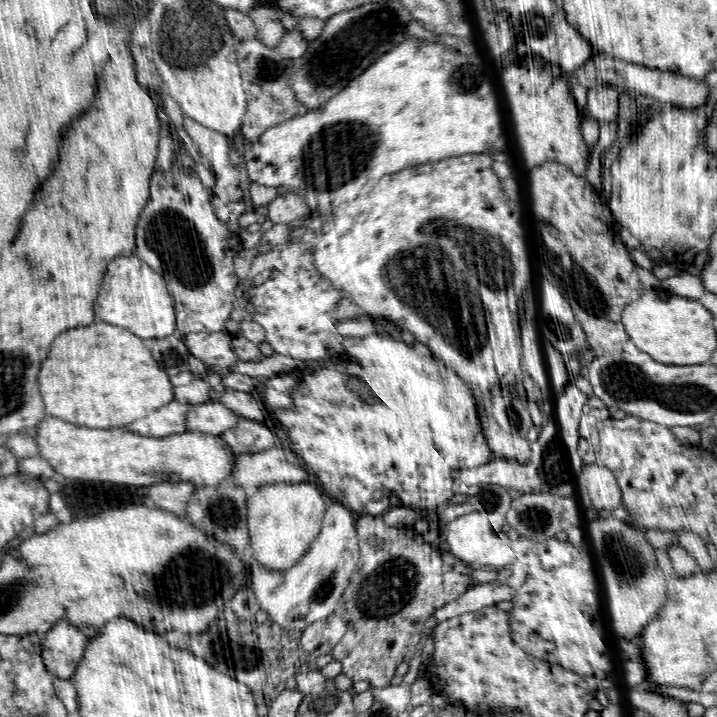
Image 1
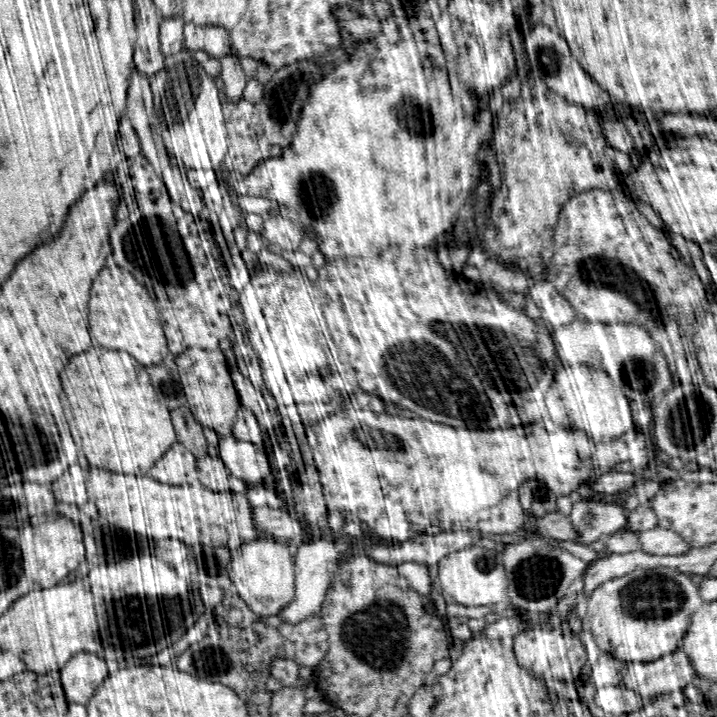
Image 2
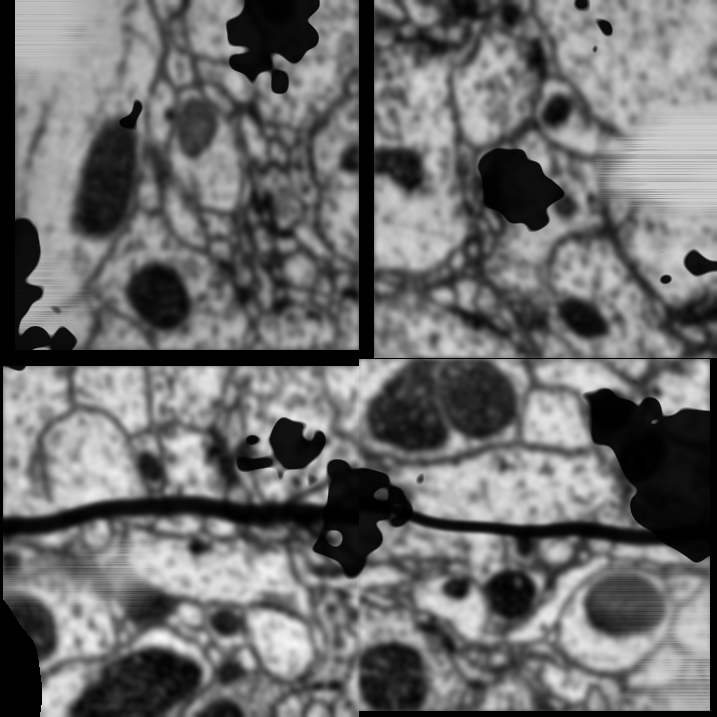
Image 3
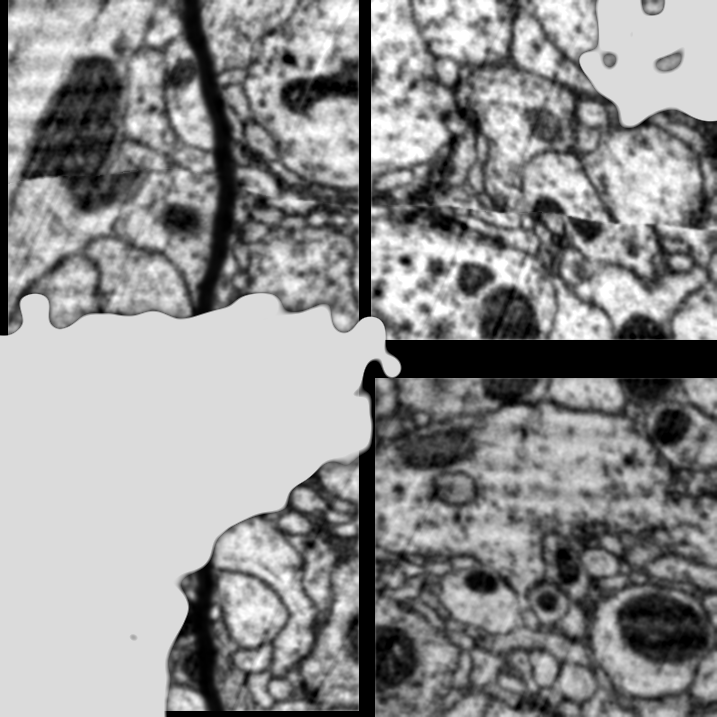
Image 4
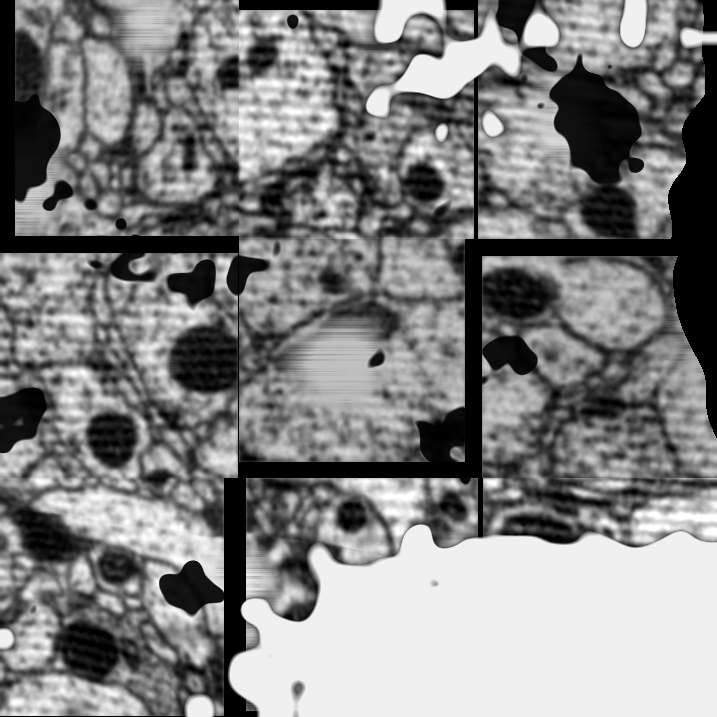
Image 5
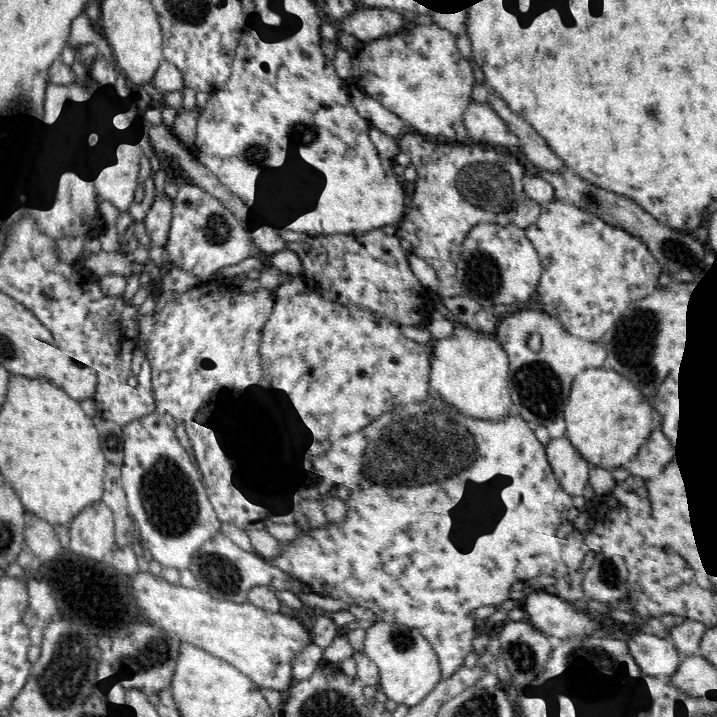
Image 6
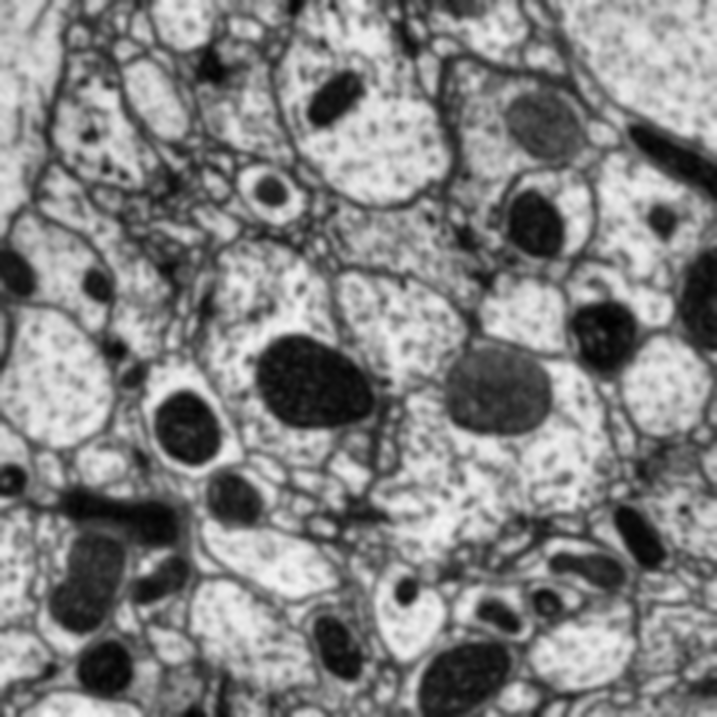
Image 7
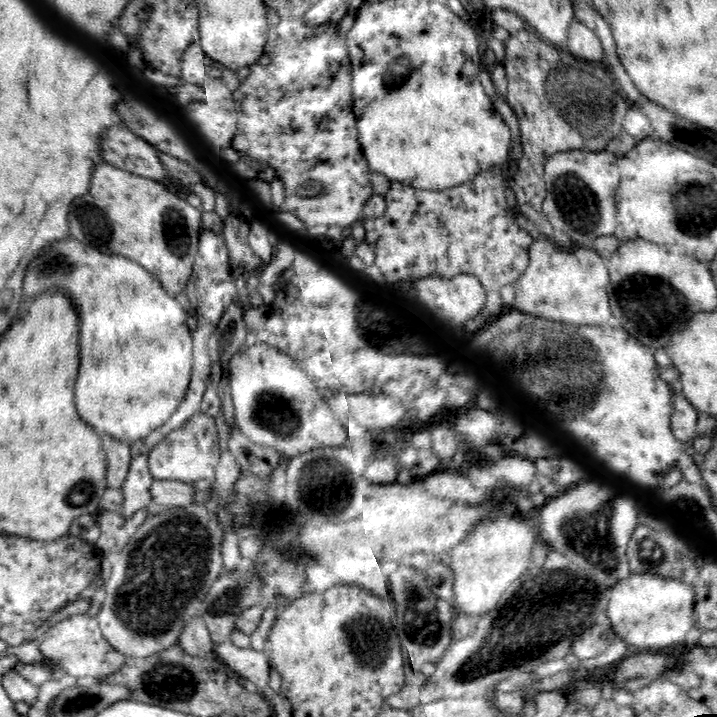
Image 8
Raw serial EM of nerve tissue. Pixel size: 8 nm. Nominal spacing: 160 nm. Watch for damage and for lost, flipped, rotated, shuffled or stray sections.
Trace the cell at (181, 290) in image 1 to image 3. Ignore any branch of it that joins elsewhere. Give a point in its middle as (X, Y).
(197, 321)

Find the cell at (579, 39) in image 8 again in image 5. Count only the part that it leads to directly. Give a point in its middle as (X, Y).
(416, 28)

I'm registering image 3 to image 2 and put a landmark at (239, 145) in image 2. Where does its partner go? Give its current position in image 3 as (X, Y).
(269, 190)

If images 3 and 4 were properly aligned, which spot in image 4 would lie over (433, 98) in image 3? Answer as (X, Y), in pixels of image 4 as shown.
(396, 21)

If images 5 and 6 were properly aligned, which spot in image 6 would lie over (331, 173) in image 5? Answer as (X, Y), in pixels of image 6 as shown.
(395, 253)

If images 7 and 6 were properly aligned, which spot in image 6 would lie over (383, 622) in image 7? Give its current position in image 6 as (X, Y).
(376, 685)

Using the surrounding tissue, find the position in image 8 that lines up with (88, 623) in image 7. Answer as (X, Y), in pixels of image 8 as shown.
(165, 630)

